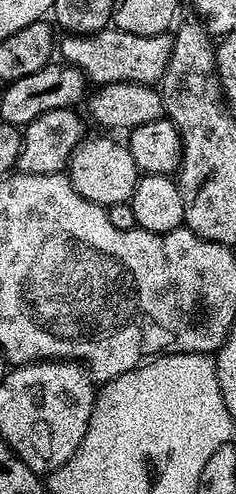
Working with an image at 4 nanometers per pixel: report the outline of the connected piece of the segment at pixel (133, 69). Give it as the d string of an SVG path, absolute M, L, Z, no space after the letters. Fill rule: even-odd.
M108 28L96 34L72 34L64 39L64 42L62 39L57 46L62 61L76 66L95 84L109 82L158 83L169 64L173 45L170 33L157 36L137 36L118 28Z

